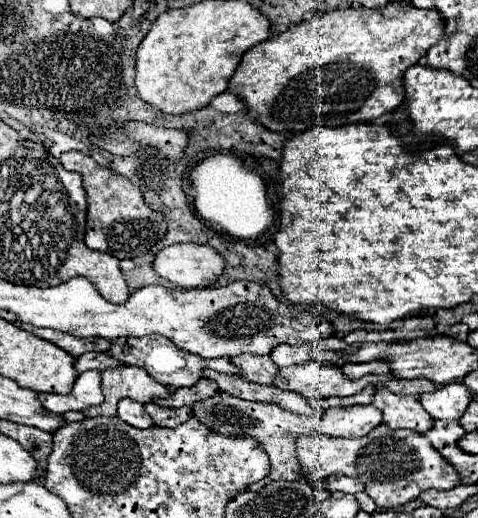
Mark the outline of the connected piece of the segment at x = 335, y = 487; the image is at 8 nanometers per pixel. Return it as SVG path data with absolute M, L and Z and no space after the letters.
M330 475L328 477L328 483L330 483L330 491L340 491L340 493L358 493L358 491L364 491L362 483L356 481L356 479L350 479L346 475Z

